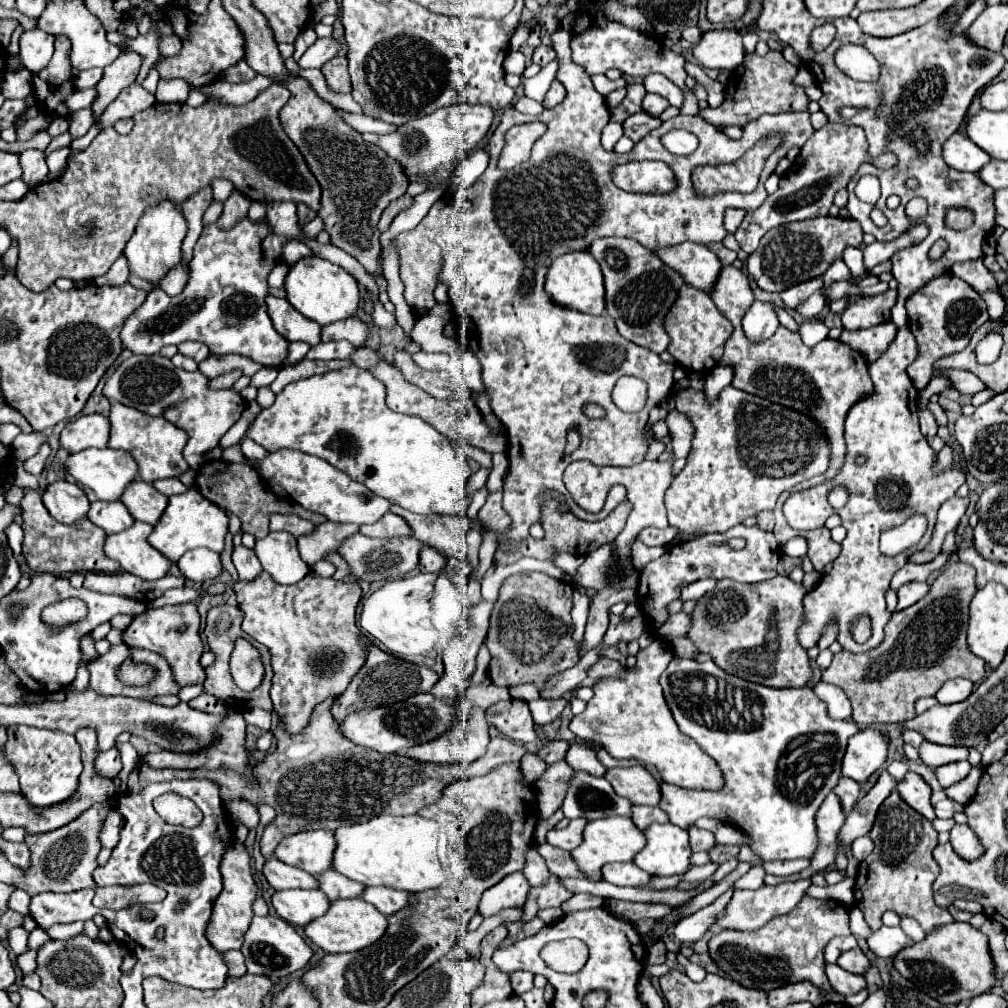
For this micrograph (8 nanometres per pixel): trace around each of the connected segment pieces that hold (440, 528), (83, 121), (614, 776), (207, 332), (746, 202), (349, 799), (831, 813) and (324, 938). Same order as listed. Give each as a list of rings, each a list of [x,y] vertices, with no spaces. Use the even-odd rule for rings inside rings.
[[[396,504],[392,506],[392,512],[402,516],[410,524],[410,528],[414,530],[414,538],[462,562],[466,562],[468,558],[466,534],[472,528],[476,528],[480,534],[486,532],[478,520],[472,522],[468,516],[422,516],[408,512]]]
[[[84,108],[84,110],[76,110],[76,112],[72,112],[70,116],[68,116],[68,122],[70,122],[70,134],[72,134],[72,138],[80,138],[80,136],[84,136],[88,130],[90,130],[90,126],[94,124],[94,114],[92,114],[92,110],[90,108]]]
[[[632,766],[632,768],[612,768],[604,776],[616,794],[628,798],[632,804],[646,804],[646,806],[658,806],[660,802],[660,782],[644,768],[644,766]]]
[[[248,216],[238,220],[234,228],[224,230],[218,224],[208,224],[202,230],[194,246],[194,258],[190,260],[190,278],[180,296],[168,296],[162,290],[152,290],[146,302],[124,322],[122,328],[122,344],[134,354],[158,354],[162,346],[180,344],[186,340],[204,342],[212,354],[242,354],[264,366],[280,366],[288,354],[288,342],[278,336],[272,326],[272,320],[266,312],[266,296],[268,296],[268,274],[278,262],[282,262],[282,248],[290,238],[276,234],[268,220],[252,222]]]
[[[560,26],[550,40],[558,52],[556,80],[564,84],[566,98],[560,106],[544,110],[540,116],[522,116],[510,106],[502,112],[500,124],[484,148],[490,152],[488,168],[474,182],[474,186],[466,190],[466,198],[457,198],[462,196],[461,190],[449,193],[448,216],[442,230],[436,234],[436,242],[442,248],[440,282],[448,286],[449,303],[454,313],[463,318],[463,324],[468,326],[470,338],[466,346],[482,364],[482,378],[492,396],[492,410],[508,432],[506,454],[510,470],[504,478],[504,510],[512,516],[512,530],[500,546],[524,540],[528,536],[528,528],[540,522],[542,504],[546,502],[544,492],[560,492],[566,496],[572,512],[590,522],[604,520],[620,502],[624,502],[625,487],[615,485],[600,512],[592,514],[578,508],[562,482],[564,468],[572,460],[580,458],[586,458],[596,466],[632,466],[642,462],[646,452],[642,426],[648,420],[648,412],[668,398],[674,386],[676,366],[664,362],[656,352],[622,338],[608,314],[590,316],[550,300],[544,290],[546,272],[552,264],[550,236],[554,258],[574,250],[588,250],[596,238],[606,236],[634,238],[652,250],[682,242],[720,242],[726,236],[724,210],[730,206],[748,214],[754,212],[768,196],[764,180],[774,172],[776,164],[790,148],[802,148],[814,134],[810,112],[764,114],[744,126],[744,136],[740,140],[728,138],[702,118],[680,114],[662,122],[662,126],[636,143],[640,147],[634,147],[628,154],[606,152],[600,135],[610,120],[610,108],[592,86],[590,74],[580,64],[574,64],[570,52],[570,32]],[[534,120],[544,122],[548,130],[534,144],[532,158],[518,168],[500,170],[496,162],[500,158],[500,150],[504,148],[508,128]],[[674,128],[682,128],[698,136],[700,146],[692,156],[674,156],[662,146],[660,136]],[[768,132],[784,132],[786,142],[766,160],[754,192],[722,192],[722,196],[698,196],[698,192],[694,192],[694,168],[702,164],[732,164]],[[632,160],[667,163],[674,168],[678,188],[672,194],[662,196],[618,190],[618,186],[612,184],[610,174],[618,164]],[[449,225],[455,230],[466,228],[466,232],[456,232],[458,238],[452,238],[450,246],[442,241],[442,237],[450,231]],[[622,376],[638,376],[648,384],[646,406],[636,414],[622,412],[612,402],[614,384]],[[584,404],[600,404],[606,412],[604,418],[588,418],[584,414]],[[572,426],[578,426],[582,444],[566,460],[566,432]]]
[[[324,700],[322,704],[318,704],[318,708],[314,708],[310,724],[296,736],[288,734],[284,724],[278,724],[274,730],[280,730],[280,734],[276,734],[276,742],[278,748],[272,754],[266,754],[266,760],[252,766],[252,774],[256,776],[260,788],[254,790],[250,788],[250,784],[246,784],[246,780],[242,780],[242,776],[232,774],[230,770],[206,770],[206,776],[210,780],[214,780],[220,786],[220,798],[224,802],[232,802],[232,800],[248,800],[250,804],[268,804],[276,810],[276,820],[264,828],[262,834],[262,842],[260,842],[260,852],[266,860],[274,858],[274,848],[280,844],[282,838],[296,834],[296,832],[304,832],[304,830],[316,830],[316,828],[328,828],[328,830],[336,830],[340,826],[350,826],[350,824],[358,824],[358,822],[366,822],[372,816],[378,814],[394,814],[394,816],[402,816],[402,814],[418,814],[418,810],[422,806],[430,806],[434,802],[440,800],[442,790],[456,782],[456,780],[464,780],[464,778],[474,778],[474,776],[484,776],[488,774],[492,768],[504,764],[504,762],[514,762],[520,760],[526,754],[526,746],[514,742],[506,738],[492,738],[488,745],[488,752],[476,760],[472,766],[462,768],[458,764],[450,764],[450,766],[438,766],[438,764],[422,764],[416,760],[410,760],[406,756],[400,754],[378,754],[374,750],[362,748],[358,744],[354,744],[352,740],[346,740],[346,736],[340,734],[338,724],[334,724],[334,718],[330,714],[330,704],[332,700]]]
[[[828,794],[828,798],[824,800],[824,804],[820,806],[818,814],[816,814],[816,824],[818,824],[818,838],[820,838],[820,846],[818,852],[812,858],[812,872],[818,872],[822,868],[826,868],[828,864],[834,864],[838,850],[840,850],[840,828],[846,820],[844,808],[838,800],[836,794]]]
[[[354,898],[354,900],[334,900],[330,904],[330,910],[324,916],[316,918],[312,924],[308,924],[304,928],[304,932],[324,952],[340,954],[340,952],[356,952],[356,950],[362,950],[362,948],[374,944],[376,940],[380,940],[384,936],[386,928],[388,928],[388,920],[384,914],[380,914],[366,900]]]

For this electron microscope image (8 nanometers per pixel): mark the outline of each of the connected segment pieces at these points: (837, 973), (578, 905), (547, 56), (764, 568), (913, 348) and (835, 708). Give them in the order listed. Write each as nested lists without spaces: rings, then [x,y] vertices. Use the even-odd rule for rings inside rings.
[[[826,964],[826,976],[828,976],[830,986],[832,986],[836,992],[844,994],[844,996],[856,994],[856,992],[860,992],[860,990],[866,988],[866,978],[864,978],[864,976],[846,972],[846,970],[842,970],[838,964]]]
[[[574,894],[570,900],[566,900],[562,904],[562,910],[566,914],[570,912],[578,912],[578,910],[588,910],[588,908],[600,908],[604,904],[604,900],[600,896],[592,896],[592,894]]]
[[[538,46],[536,50],[534,50],[534,64],[538,64],[538,66],[546,66],[548,62],[552,62],[556,58],[556,52],[554,52],[554,48],[552,46]]]
[[[736,524],[734,528],[720,532],[720,534],[704,534],[700,538],[694,538],[684,544],[676,544],[668,548],[658,560],[648,562],[640,570],[640,580],[638,580],[638,604],[642,606],[642,612],[648,620],[650,632],[656,634],[660,626],[668,620],[668,604],[672,600],[680,598],[680,592],[684,586],[702,580],[702,578],[730,578],[736,582],[762,582],[768,578],[774,578],[776,564],[780,560],[780,546],[774,538],[772,532],[764,532],[760,528],[746,528],[744,524]],[[740,536],[748,544],[742,550],[732,550],[726,546],[728,538]],[[708,542],[708,548],[704,544]]]
[[[906,326],[896,332],[896,340],[892,340],[890,348],[878,360],[868,362],[868,374],[874,384],[874,392],[864,396],[864,400],[858,400],[858,404],[854,404],[846,416],[844,438],[848,454],[842,472],[830,482],[814,486],[806,492],[792,494],[784,504],[784,516],[796,530],[820,528],[828,516],[838,514],[842,518],[842,526],[848,532],[842,540],[842,552],[834,560],[830,574],[822,574],[816,588],[812,588],[804,598],[808,622],[798,630],[798,640],[804,648],[816,646],[830,622],[836,622],[836,640],[850,652],[866,652],[882,642],[884,626],[892,616],[886,610],[884,600],[892,576],[908,562],[911,554],[922,550],[930,542],[936,512],[950,496],[954,496],[954,492],[948,492],[952,490],[954,482],[958,480],[958,486],[966,482],[966,470],[962,464],[950,464],[950,468],[944,472],[934,470],[938,456],[920,434],[918,390],[912,386],[906,372],[908,366],[918,358],[918,352],[920,350],[914,334]],[[858,456],[864,456],[866,462],[856,464]],[[836,484],[848,488],[848,502],[842,510],[834,510],[828,503],[827,494]],[[912,514],[922,514],[928,519],[928,529],[920,544],[905,550],[904,554],[896,558],[886,558],[880,554],[880,532],[904,524]],[[858,614],[870,614],[872,618],[872,636],[866,644],[856,644],[850,634],[850,624]]]
[[[818,682],[814,684],[814,692],[820,696],[822,702],[828,706],[828,716],[834,720],[848,720],[852,716],[852,706],[848,696],[842,692],[842,688]]]

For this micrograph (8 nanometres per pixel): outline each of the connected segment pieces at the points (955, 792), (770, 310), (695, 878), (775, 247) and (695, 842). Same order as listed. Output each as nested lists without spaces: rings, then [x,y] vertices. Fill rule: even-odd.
[[[972,767],[964,780],[944,789],[947,796],[962,805],[969,803],[976,793],[982,771],[979,767]]]
[[[756,300],[750,306],[750,310],[746,312],[742,324],[744,324],[744,332],[750,340],[766,340],[780,326],[774,304],[768,300]]]
[[[708,862],[706,866],[692,866],[680,880],[682,882],[702,882],[708,876],[712,876],[716,872],[716,868],[718,868],[718,864],[714,864],[714,862]]]
[[[820,216],[778,226],[766,232],[760,246],[750,254],[750,276],[762,290],[782,292],[794,284],[822,276],[834,260],[842,258],[846,246],[858,248],[862,244],[862,234],[864,232],[856,220],[840,216]]]
[[[690,826],[690,828],[688,828],[688,834],[690,834],[690,848],[692,848],[692,852],[698,852],[698,850],[710,850],[710,848],[716,844],[714,834],[708,832],[708,830]]]

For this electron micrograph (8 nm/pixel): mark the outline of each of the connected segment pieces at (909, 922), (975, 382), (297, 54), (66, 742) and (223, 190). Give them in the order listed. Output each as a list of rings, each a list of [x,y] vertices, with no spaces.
[[[902,918],[902,922],[900,922],[900,926],[902,926],[902,930],[912,938],[912,940],[924,940],[926,938],[926,932],[922,930],[922,926],[914,920],[914,918]]]
[[[934,370],[934,372],[946,374],[946,376],[954,382],[954,388],[956,388],[960,394],[972,396],[972,394],[984,390],[984,386],[986,386],[978,376],[974,376],[972,372],[966,372],[966,370]]]
[[[313,28],[304,29],[296,38],[294,42],[295,51],[292,55],[296,61],[298,61],[301,56],[306,52],[306,50],[314,44],[317,40],[317,34],[315,33]]]
[[[14,726],[6,728],[6,732],[8,740],[2,746],[2,754],[20,776],[20,788],[28,802],[32,802],[36,808],[48,808],[70,798],[76,792],[82,760],[80,744],[74,736],[34,726]]]
[[[214,178],[214,180],[212,180],[214,198],[216,198],[216,200],[220,200],[220,202],[224,202],[224,200],[230,196],[232,188],[234,188],[234,186],[230,184],[230,180],[222,180],[222,178]]]

